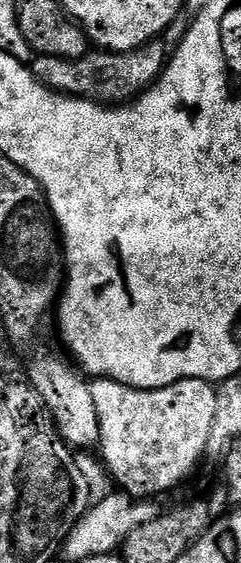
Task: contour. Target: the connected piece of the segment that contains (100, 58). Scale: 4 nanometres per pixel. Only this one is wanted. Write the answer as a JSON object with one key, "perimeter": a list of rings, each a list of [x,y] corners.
{"perimeter":[[[161,39],[152,40],[131,52],[90,50],[78,60],[35,55],[32,71],[36,79],[53,92],[65,92],[68,96],[81,96],[107,106],[117,106],[141,96],[162,75],[168,59],[168,48],[166,52],[162,43]]]}

